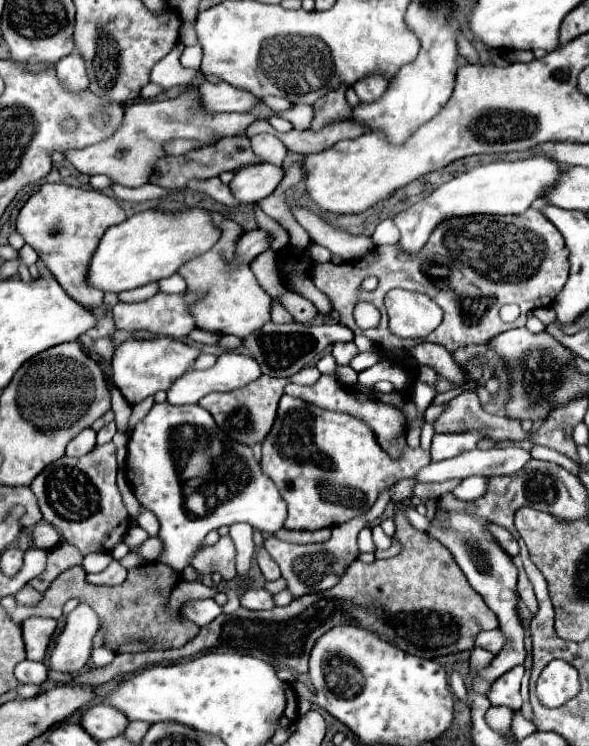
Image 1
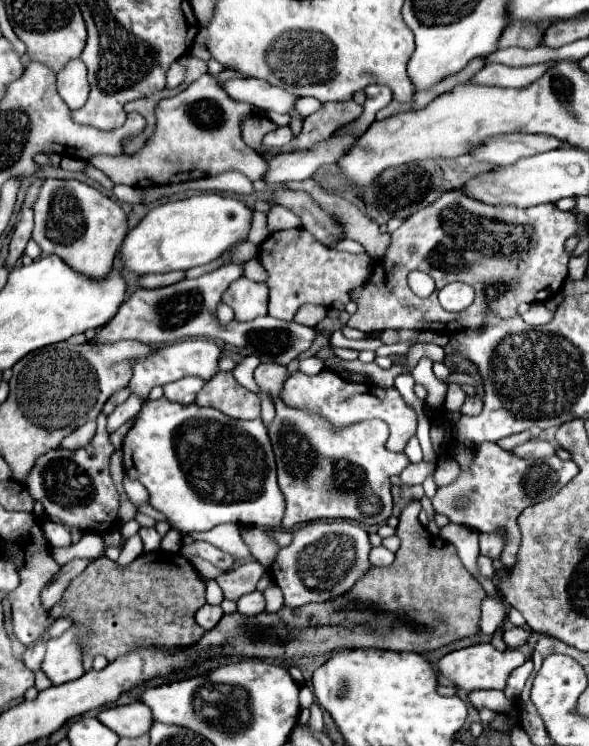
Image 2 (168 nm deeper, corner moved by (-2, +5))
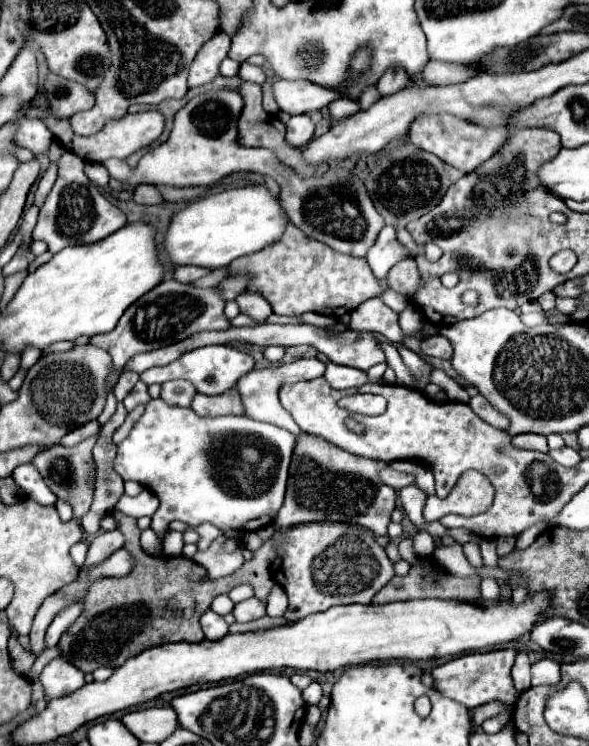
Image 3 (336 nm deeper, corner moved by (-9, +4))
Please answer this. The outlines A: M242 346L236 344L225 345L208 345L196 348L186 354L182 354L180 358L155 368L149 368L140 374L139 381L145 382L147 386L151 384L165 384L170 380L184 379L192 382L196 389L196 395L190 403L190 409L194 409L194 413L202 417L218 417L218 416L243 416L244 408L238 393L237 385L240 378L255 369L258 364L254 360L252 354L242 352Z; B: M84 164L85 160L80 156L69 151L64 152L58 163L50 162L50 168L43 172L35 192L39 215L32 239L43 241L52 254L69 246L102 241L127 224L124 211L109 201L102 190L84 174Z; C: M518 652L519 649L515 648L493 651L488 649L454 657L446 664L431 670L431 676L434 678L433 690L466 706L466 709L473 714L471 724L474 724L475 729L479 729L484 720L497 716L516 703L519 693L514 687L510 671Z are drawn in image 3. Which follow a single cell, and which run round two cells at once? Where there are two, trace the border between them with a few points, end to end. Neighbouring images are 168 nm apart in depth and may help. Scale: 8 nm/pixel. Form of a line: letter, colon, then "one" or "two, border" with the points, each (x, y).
A: two, border (236, 387), (231, 387), (215, 395), (197, 393)
B: two, border (57, 163), (56, 179), (45, 196), (43, 204), (39, 207)
C: two, border (506, 707), (496, 700), (478, 705), (472, 712)

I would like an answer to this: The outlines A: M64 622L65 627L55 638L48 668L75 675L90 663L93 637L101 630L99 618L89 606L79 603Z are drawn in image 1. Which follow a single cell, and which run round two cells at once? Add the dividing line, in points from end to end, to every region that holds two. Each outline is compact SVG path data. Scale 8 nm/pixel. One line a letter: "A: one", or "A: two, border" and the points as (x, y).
A: one

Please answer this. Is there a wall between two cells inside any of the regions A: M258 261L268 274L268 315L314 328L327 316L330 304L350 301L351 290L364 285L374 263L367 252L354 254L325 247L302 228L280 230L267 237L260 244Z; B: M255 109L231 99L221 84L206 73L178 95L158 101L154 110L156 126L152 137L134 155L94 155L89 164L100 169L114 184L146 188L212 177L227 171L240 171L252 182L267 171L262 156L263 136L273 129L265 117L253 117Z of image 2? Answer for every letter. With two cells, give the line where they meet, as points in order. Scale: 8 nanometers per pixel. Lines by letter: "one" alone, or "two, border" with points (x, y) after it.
A: two, border (328, 307), (323, 304), (304, 303), (294, 313), (294, 319)
B: two, border (249, 115), (240, 124), (241, 137), (249, 146), (258, 151)

